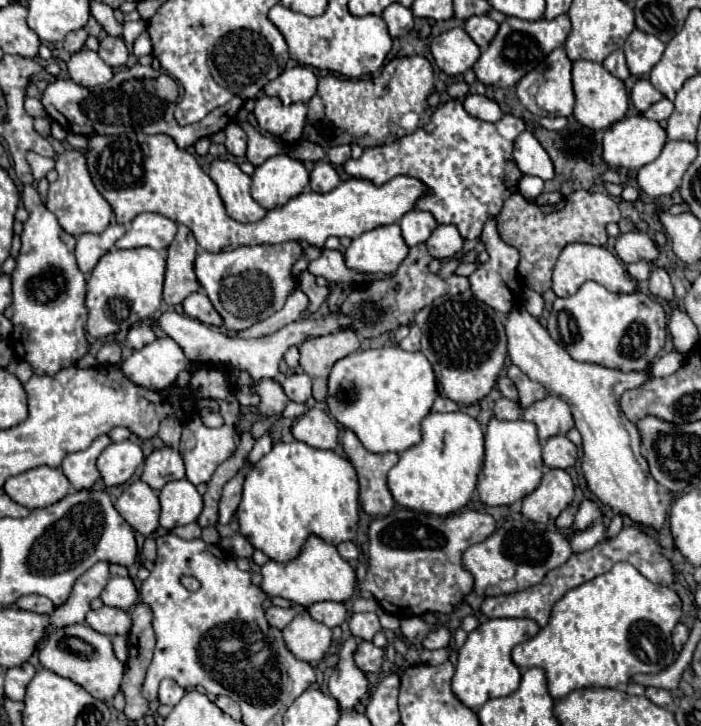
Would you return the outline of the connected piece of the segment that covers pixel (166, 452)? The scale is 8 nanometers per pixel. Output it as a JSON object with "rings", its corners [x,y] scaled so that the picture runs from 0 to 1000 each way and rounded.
{"rings":[[[233,614],[227,620],[218,620],[215,628],[207,634],[201,661],[210,664],[218,675],[230,675],[238,664],[258,658],[264,658],[264,650],[261,650],[261,634],[252,620]]]}

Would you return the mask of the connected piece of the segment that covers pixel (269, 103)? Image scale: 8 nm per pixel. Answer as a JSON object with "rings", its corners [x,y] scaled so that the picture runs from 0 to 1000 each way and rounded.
{"rings":[[[372,132],[364,140],[361,157],[364,157],[372,179],[401,190],[409,198],[421,198],[432,187],[432,174],[435,174],[435,163],[438,163],[435,143],[407,146],[398,135]]]}

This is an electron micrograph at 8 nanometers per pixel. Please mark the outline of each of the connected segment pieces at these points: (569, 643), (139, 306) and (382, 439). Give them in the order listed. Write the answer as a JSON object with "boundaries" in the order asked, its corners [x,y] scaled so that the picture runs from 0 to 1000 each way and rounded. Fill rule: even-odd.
{"boundaries":[[[[894,774],[877,777],[869,788],[849,793],[846,799],[829,804],[826,810],[812,813],[792,832],[783,860],[772,865],[763,879],[738,887],[732,893],[732,912],[740,920],[760,920],[760,917],[775,920],[783,937],[783,956],[792,964],[809,959],[809,953],[820,948],[835,948],[835,945],[877,948],[880,942],[894,942],[903,928],[943,926],[954,915],[960,915],[963,898],[957,890],[957,871],[969,857],[969,851],[971,851],[971,824],[966,821],[963,813],[923,799],[912,785],[906,785]],[[912,873],[920,873],[932,884],[937,895],[937,912],[929,912],[917,898],[912,898],[912,887],[909,887]]],[[[158,342],[133,369],[124,386],[121,421],[127,427],[124,457],[136,466],[153,466],[184,452],[195,441],[215,438],[230,419],[230,399],[235,383],[235,350],[218,342]]],[[[546,477],[541,482],[509,482],[484,496],[469,518],[466,565],[472,573],[501,590],[526,623],[578,623],[601,609],[601,579],[615,567],[618,551],[626,545],[623,523],[615,501],[601,485],[578,485],[569,477]]]]}

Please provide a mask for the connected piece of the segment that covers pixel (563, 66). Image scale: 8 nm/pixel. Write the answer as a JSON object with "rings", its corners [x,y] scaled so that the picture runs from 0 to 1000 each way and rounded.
{"rings":[[[792,66],[766,94],[755,96],[740,113],[738,113],[738,132],[743,143],[763,160],[815,160],[820,146],[820,129],[817,129],[817,113],[815,113],[815,94],[817,85],[812,83],[806,66]]]}

